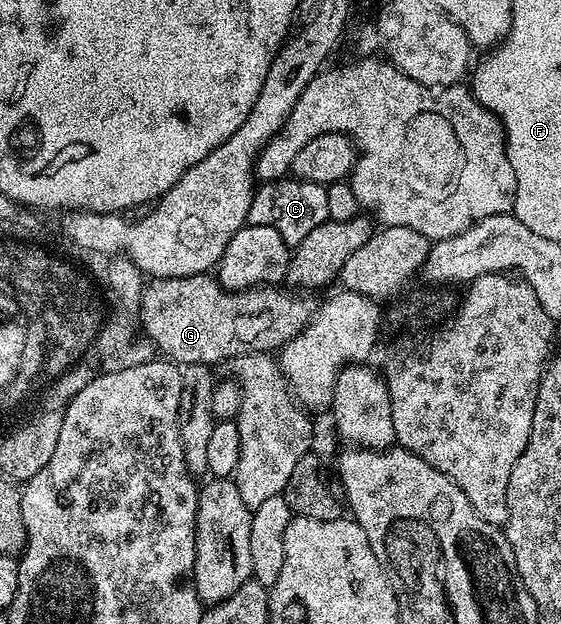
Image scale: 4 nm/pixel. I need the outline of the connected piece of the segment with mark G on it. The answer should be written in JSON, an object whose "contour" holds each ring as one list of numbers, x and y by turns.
{"contour":[[209,273,183,278,150,278,142,287,140,321,142,320,142,326,146,329,145,337,155,347,158,345,169,361,182,366,204,364,213,367,214,362,226,364,241,354,264,354,285,346,288,340,301,334,314,317,316,302,310,298,313,297,309,293,283,288,278,284,253,286,250,290,225,290,218,283,217,277]]}

